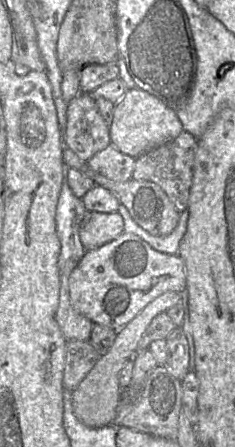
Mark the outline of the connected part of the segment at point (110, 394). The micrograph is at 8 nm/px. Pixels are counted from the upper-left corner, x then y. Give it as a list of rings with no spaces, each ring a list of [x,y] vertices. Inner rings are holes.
[[[167,291],[148,303],[130,322],[117,331],[113,345],[103,354],[80,384],[72,391],[73,412],[77,419],[91,428],[100,428],[115,421],[117,408],[122,397],[119,384],[119,372],[137,352],[137,346],[152,319],[161,312],[166,312],[174,305],[181,303],[178,292]]]

